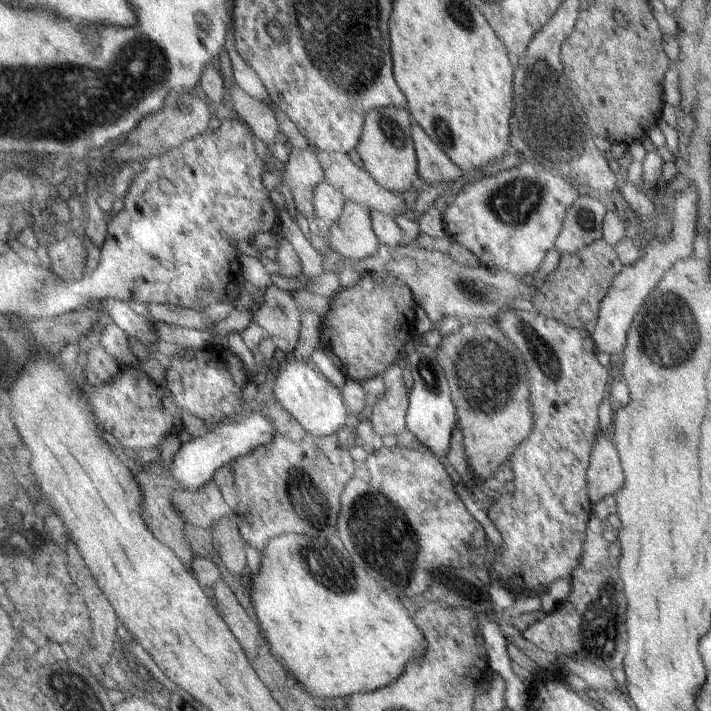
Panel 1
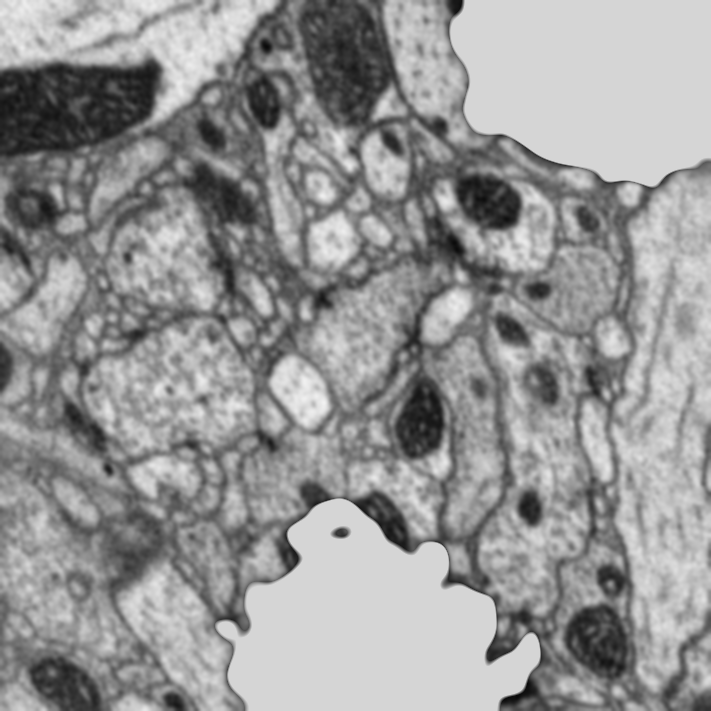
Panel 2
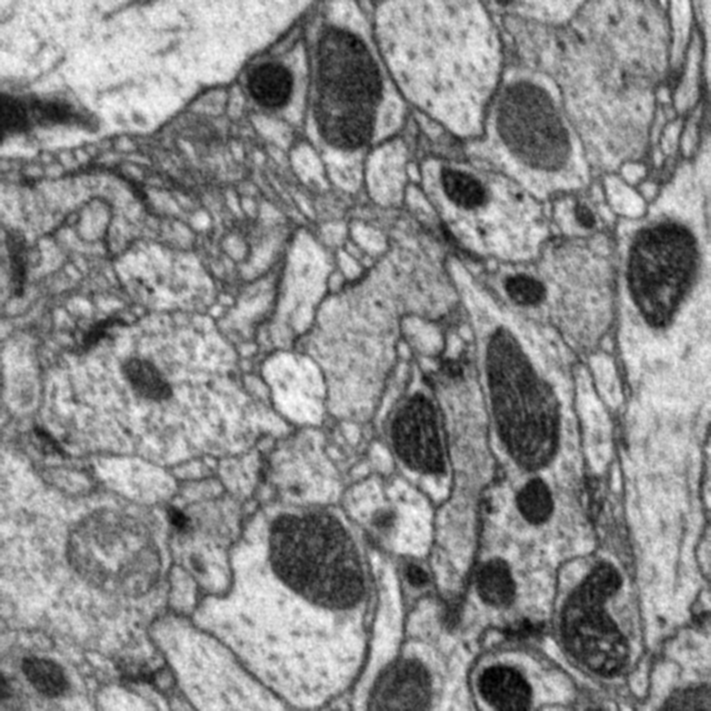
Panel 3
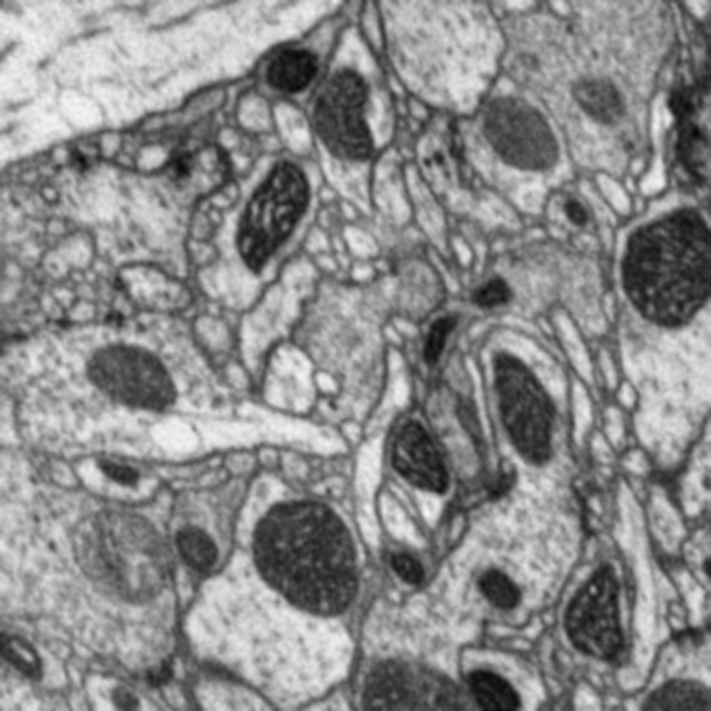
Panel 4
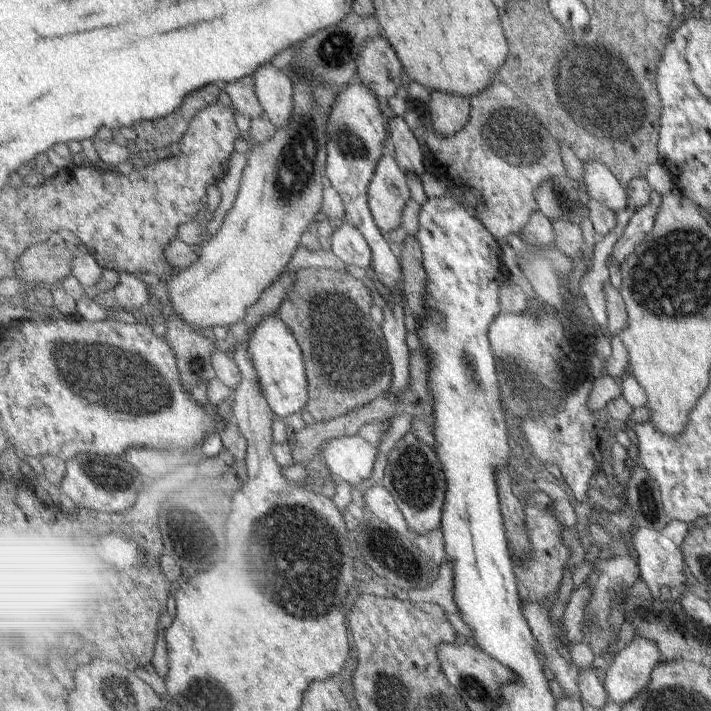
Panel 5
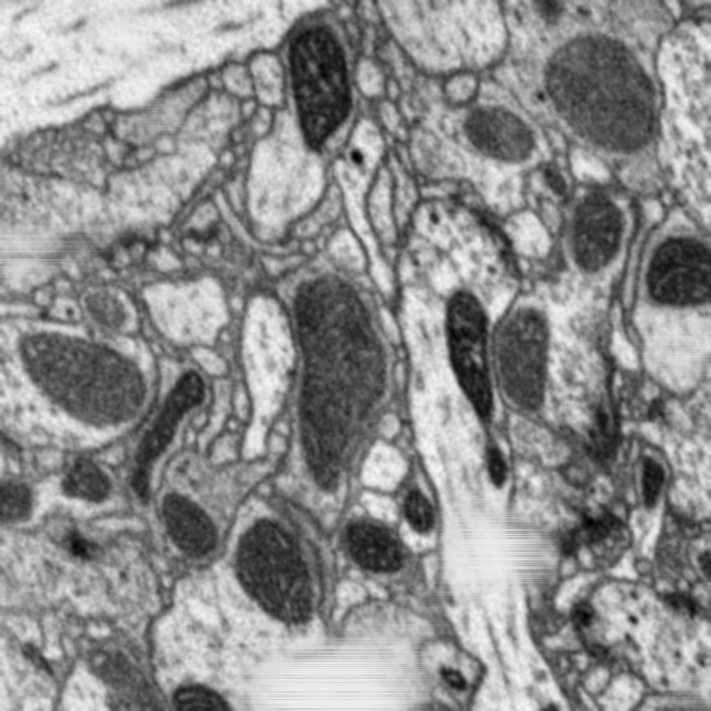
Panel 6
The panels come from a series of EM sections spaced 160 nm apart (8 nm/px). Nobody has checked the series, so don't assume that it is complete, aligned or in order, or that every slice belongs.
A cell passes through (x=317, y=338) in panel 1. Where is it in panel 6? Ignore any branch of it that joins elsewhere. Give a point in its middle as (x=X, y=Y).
(x=268, y=344)

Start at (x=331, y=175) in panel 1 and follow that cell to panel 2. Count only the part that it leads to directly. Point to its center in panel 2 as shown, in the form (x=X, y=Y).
(x=309, y=156)

